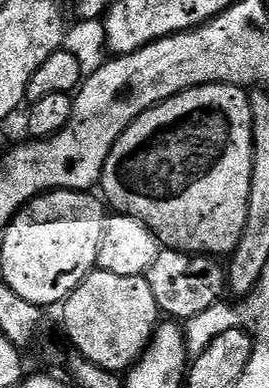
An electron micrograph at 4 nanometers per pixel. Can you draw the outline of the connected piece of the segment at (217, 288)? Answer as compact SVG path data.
M160 248L153 267L145 274L153 299L157 299L160 314L169 316L179 323L190 323L201 311L215 308L218 301L224 300L227 284L227 270L222 260L206 253L183 253L180 249Z

